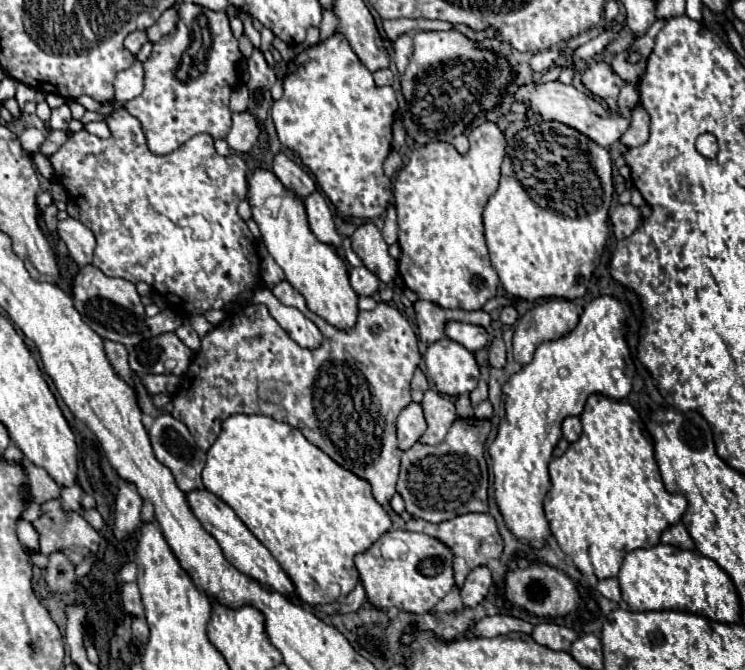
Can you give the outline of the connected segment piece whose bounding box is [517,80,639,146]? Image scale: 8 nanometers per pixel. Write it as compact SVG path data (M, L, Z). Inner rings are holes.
M631 80L627 82L617 98L617 110L609 110L605 106L601 106L601 102L585 92L579 92L573 86L565 86L559 82L549 82L543 86L523 86L517 92L517 100L519 102L529 102L531 108L541 116L541 120L559 120L579 132L583 132L585 136L591 136L591 140L595 140L601 146L611 146L615 142L621 140L621 136L627 132L629 124L631 124L631 114L637 108L638 101L637 82Z

